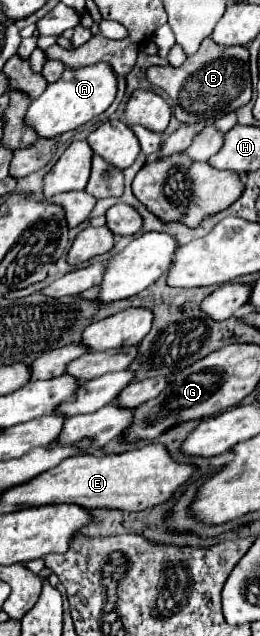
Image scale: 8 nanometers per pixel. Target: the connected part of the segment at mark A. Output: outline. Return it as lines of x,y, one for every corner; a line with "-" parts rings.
107,63
89,65
83,69
65,69
61,79
49,83
43,95
39,95
29,111
25,121
37,131
39,137
57,137
65,131
77,129
95,115
101,115
117,95
117,75

